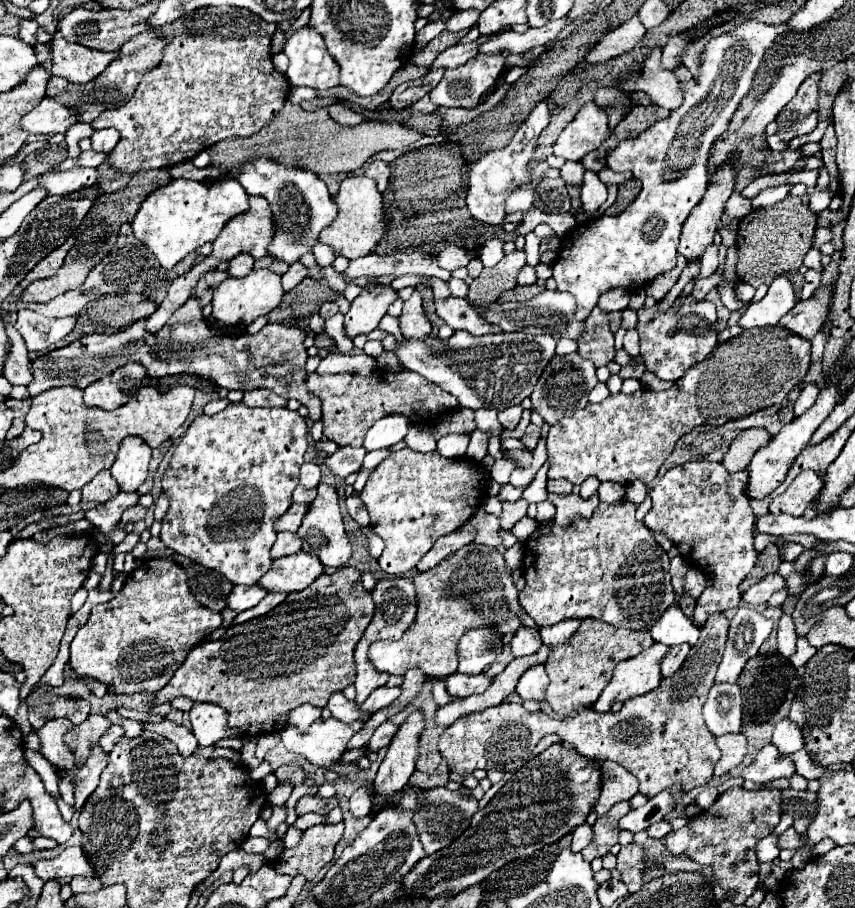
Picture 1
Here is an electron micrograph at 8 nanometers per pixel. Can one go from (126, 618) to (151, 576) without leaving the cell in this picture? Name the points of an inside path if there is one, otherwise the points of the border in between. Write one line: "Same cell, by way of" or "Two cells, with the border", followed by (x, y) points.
Same cell, by way of (139, 596)

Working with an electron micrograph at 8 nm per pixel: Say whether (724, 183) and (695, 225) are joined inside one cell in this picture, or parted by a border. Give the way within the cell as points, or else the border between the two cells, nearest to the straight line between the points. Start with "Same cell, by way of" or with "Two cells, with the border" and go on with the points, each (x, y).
Same cell, by way of (710, 203)

